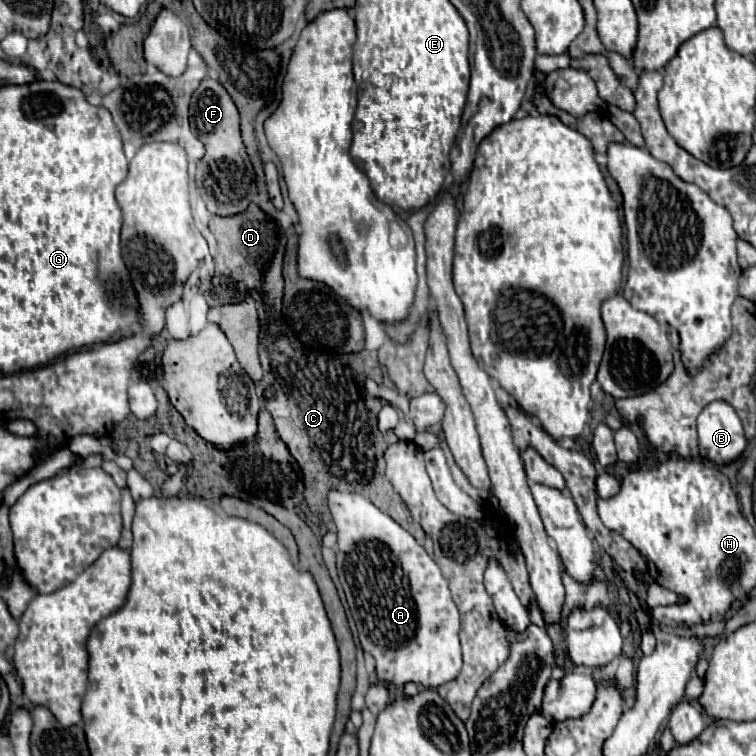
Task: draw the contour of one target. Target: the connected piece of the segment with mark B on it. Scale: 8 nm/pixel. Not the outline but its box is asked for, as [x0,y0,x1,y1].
[698,401,748,465]

